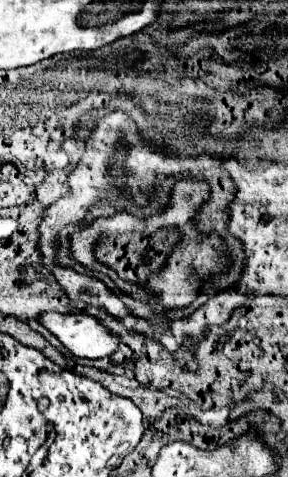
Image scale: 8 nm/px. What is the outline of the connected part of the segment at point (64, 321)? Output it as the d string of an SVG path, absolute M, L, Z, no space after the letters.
M44 311L36 315L36 321L56 335L74 357L98 359L118 349L118 337L112 335L96 317L84 313Z

